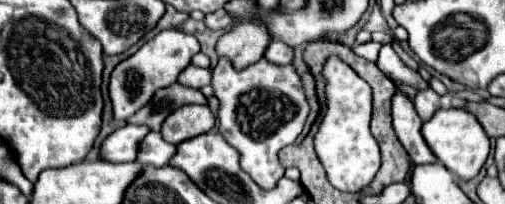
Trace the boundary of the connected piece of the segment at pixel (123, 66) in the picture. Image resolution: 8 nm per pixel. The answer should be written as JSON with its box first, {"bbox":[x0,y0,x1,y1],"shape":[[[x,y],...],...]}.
{"bbox":[109,29,199,121],"shape":[[[179,29],[161,31],[155,39],[147,41],[135,55],[121,61],[113,73],[109,83],[109,95],[113,103],[113,119],[127,121],[135,111],[139,111],[145,103],[149,103],[151,95],[161,89],[175,83],[177,75],[189,65],[191,57],[199,53],[199,41],[193,35],[187,35]]]}

